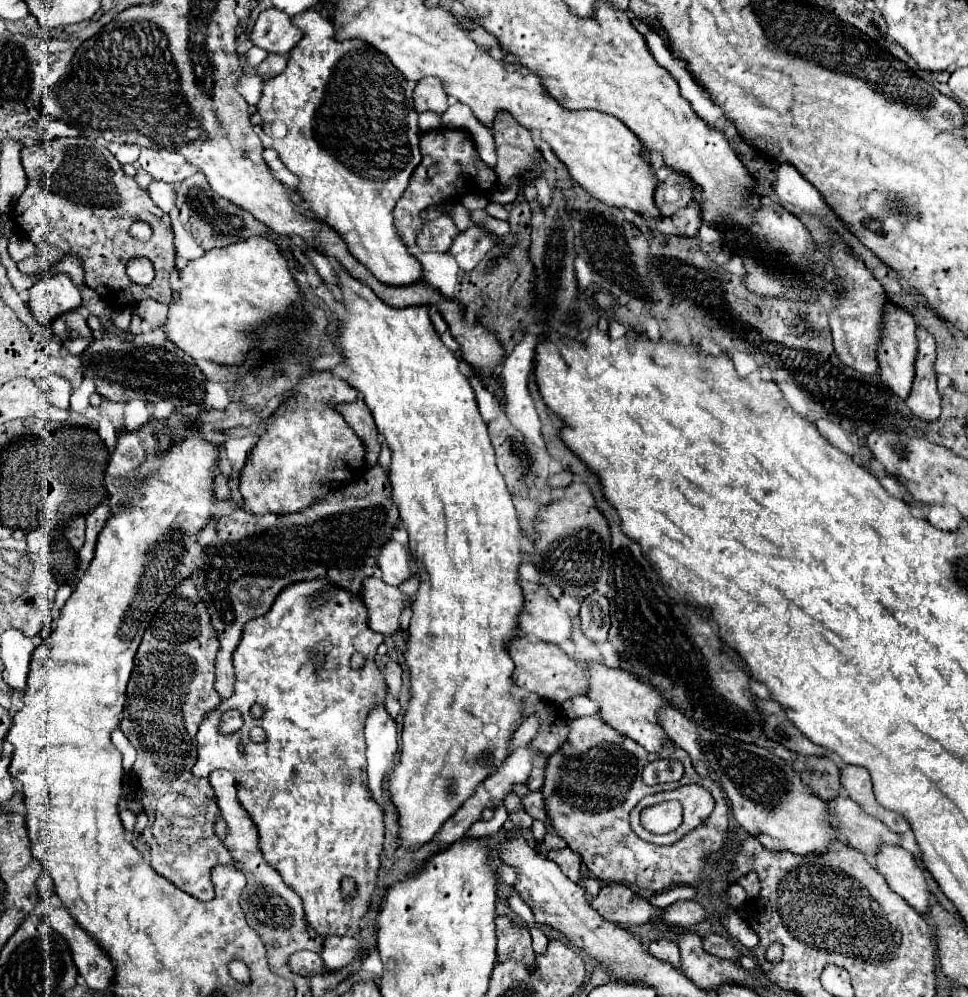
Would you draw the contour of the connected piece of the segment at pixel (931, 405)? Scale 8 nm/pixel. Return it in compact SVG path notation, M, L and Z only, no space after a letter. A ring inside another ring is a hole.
M918 329L918 357L916 357L916 377L912 385L912 393L906 399L908 409L924 419L926 423L932 423L940 417L940 395L936 391L936 373L932 369L936 361L936 343L934 337Z

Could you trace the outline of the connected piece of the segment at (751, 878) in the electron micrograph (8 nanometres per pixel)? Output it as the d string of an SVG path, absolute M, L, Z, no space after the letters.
M748 871L746 875L742 875L740 879L738 879L738 885L742 885L744 887L744 891L748 893L748 899L756 899L756 897L760 897L760 879L758 879L758 875L754 873L754 871Z

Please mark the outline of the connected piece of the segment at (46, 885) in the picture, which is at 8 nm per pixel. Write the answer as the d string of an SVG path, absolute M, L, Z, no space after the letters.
M42 871L40 879L38 879L38 891L40 891L40 897L42 899L44 897L50 897L52 891L54 891L54 883L52 883L52 879L50 879L50 875L46 871Z

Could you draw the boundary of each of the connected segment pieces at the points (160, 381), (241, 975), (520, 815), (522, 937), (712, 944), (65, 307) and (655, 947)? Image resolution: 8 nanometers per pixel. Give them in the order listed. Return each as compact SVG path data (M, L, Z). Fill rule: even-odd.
M114 307L104 309L100 315L104 323L100 339L94 339L80 355L84 375L96 383L96 391L102 397L120 403L130 399L170 399L176 405L186 405L184 397L204 395L204 373L184 351L166 339L162 329L152 329L144 335L130 335L112 323L112 313Z
M232 961L230 963L230 975L236 979L236 981L248 981L248 967L242 963L242 961Z
M516 811L516 813L510 813L510 819L520 827L520 829L530 829L534 819L526 813L526 811Z
M496 917L496 935L498 935L498 961L516 959L526 965L534 965L532 939L526 927L514 925L508 917Z
M708 935L704 939L704 949L710 953L710 955L716 955L716 957L722 957L722 959L732 959L736 961L740 957L740 953L736 951L736 947L726 939L726 937L720 937L720 935Z
M56 273L40 279L30 289L30 311L44 327L50 327L60 313L78 309L80 305L80 291L68 273Z
M656 939L650 943L648 949L656 959L670 963L674 969L680 969L680 957L678 957L678 945L672 939Z

